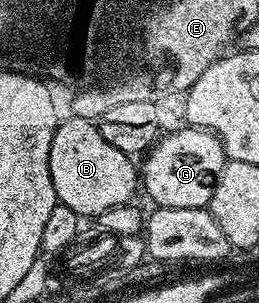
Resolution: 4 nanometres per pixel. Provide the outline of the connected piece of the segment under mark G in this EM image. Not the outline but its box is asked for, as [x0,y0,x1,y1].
[143,125,227,209]

